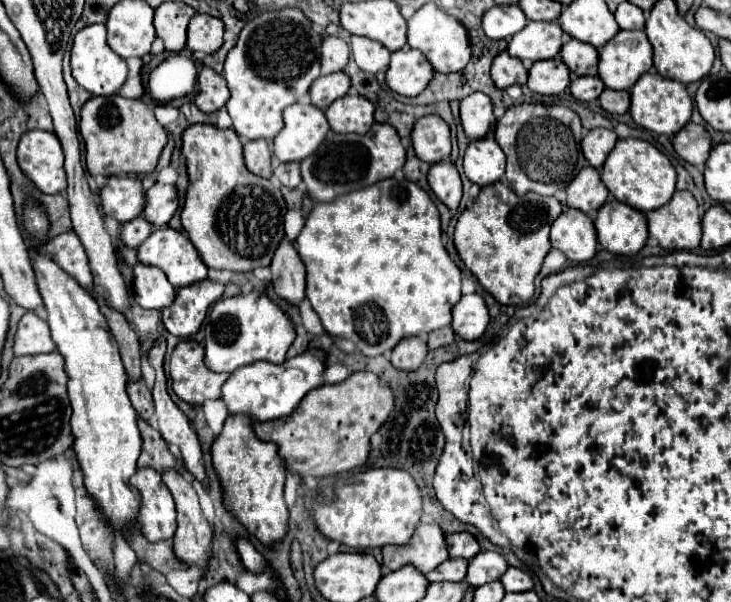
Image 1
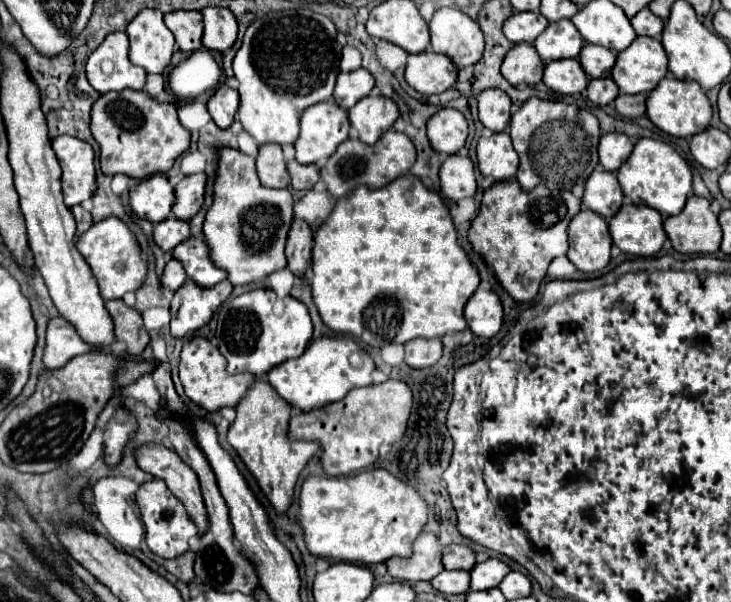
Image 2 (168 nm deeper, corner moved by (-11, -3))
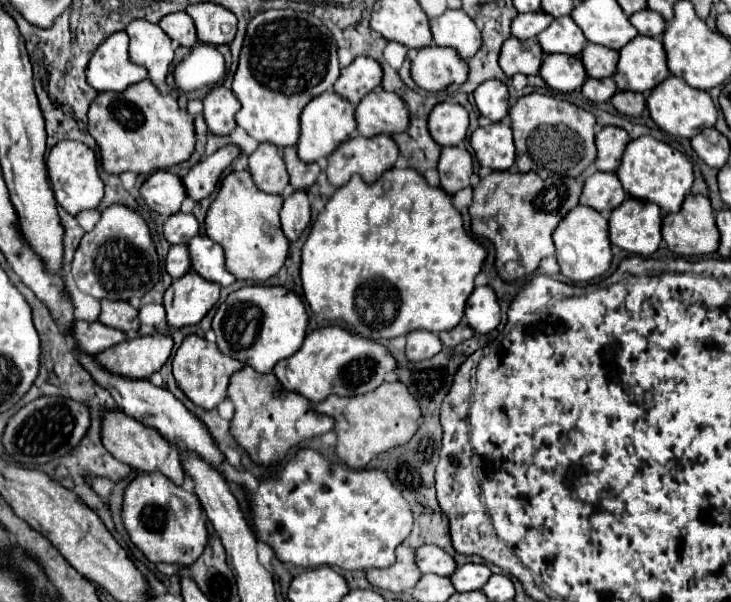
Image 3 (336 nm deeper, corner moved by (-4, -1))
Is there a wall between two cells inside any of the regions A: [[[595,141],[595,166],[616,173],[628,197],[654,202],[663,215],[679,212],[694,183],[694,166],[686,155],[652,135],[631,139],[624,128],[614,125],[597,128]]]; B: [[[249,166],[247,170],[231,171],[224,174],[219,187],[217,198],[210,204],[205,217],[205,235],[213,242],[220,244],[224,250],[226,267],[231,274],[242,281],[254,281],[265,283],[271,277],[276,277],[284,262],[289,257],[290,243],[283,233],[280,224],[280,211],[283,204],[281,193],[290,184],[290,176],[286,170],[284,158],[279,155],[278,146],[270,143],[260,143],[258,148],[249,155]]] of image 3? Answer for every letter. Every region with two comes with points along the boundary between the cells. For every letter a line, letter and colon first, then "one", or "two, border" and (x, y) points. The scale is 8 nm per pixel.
A: two, border (631, 139), (624, 147), (616, 173)
B: two, border (248, 169), (253, 182), (260, 189), (279, 195)

